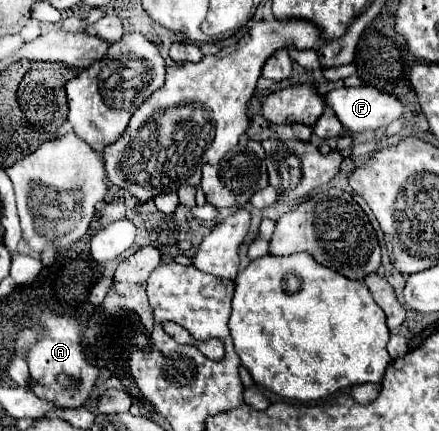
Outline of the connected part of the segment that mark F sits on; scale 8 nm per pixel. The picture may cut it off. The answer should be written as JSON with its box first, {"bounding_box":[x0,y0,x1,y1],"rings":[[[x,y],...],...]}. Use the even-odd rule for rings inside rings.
{"bounding_box":[323,87,403,135],"rings":[[[341,87],[341,89],[333,89],[333,91],[323,95],[323,101],[325,101],[325,105],[329,109],[333,109],[333,113],[337,115],[341,125],[351,135],[357,135],[357,133],[363,133],[363,131],[385,129],[389,123],[399,119],[401,113],[403,113],[403,105],[395,97],[391,97],[387,93],[381,93],[381,91],[373,89],[373,87]]]}

